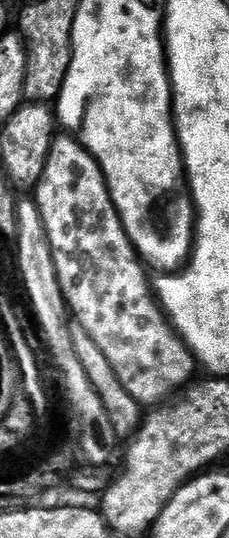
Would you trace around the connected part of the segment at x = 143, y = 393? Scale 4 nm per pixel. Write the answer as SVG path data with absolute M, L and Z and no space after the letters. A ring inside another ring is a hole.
M56 136L53 140L44 171L34 187L34 199L53 252L54 268L64 301L75 323L90 332L90 340L102 348L102 356L110 360L110 368L114 368L122 388L130 392L132 399L141 404L159 403L166 395L187 387L193 381L192 373L198 370L198 363L166 321L164 312L154 299L150 282L140 268L142 259L124 231L99 164L75 137L63 137Z

